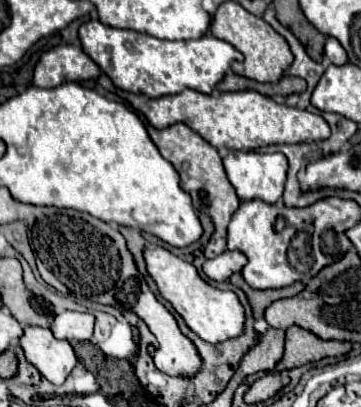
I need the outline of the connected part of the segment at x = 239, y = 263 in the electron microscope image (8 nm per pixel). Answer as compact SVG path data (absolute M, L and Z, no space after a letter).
M226 250L220 256L206 260L204 274L216 282L224 282L224 280L230 280L230 276L234 272L240 272L246 266L246 262L248 262L248 258L242 252Z

